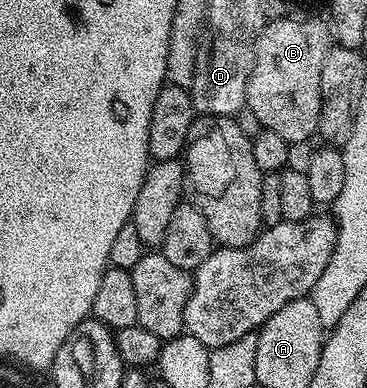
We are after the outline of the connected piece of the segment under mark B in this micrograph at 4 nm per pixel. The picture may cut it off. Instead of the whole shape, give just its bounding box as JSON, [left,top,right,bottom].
[246,18,333,144]

